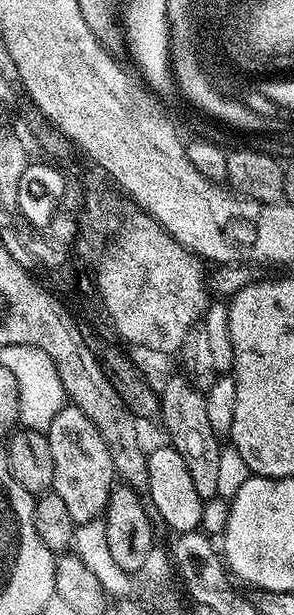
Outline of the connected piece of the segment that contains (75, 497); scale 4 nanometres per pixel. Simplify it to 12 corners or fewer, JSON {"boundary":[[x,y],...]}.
{"boundary":[[66,406],[45,429],[52,489],[76,524],[116,483],[105,438]]}

